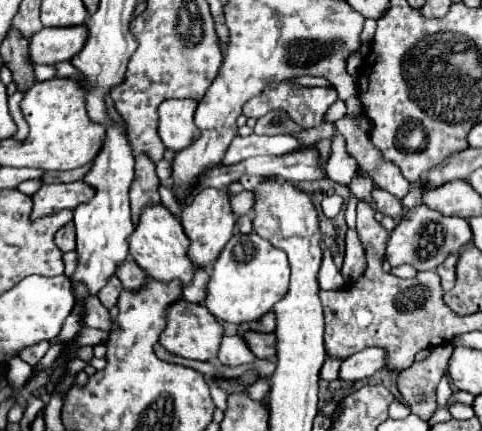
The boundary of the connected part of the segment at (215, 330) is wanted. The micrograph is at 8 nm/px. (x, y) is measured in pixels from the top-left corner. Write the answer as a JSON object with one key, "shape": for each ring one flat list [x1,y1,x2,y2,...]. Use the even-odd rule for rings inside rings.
{"shape":[[179,298,167,308,167,326,161,332,159,342,171,354,191,358,191,360,201,360,201,362,215,362,221,336,223,336,223,326,203,304,193,304,187,302,185,298]]}

